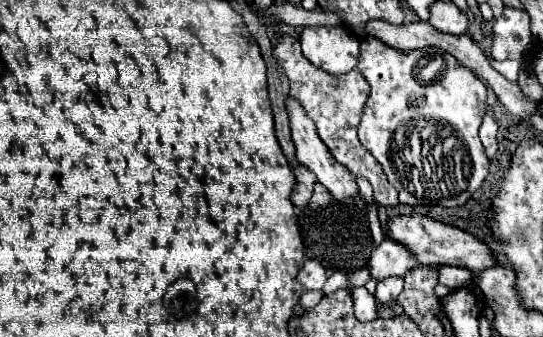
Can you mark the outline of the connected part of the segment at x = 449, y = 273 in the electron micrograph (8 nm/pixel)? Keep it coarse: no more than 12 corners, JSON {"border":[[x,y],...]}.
{"border":[[456,266],[440,270],[440,284],[458,290],[472,282],[472,272]]}

